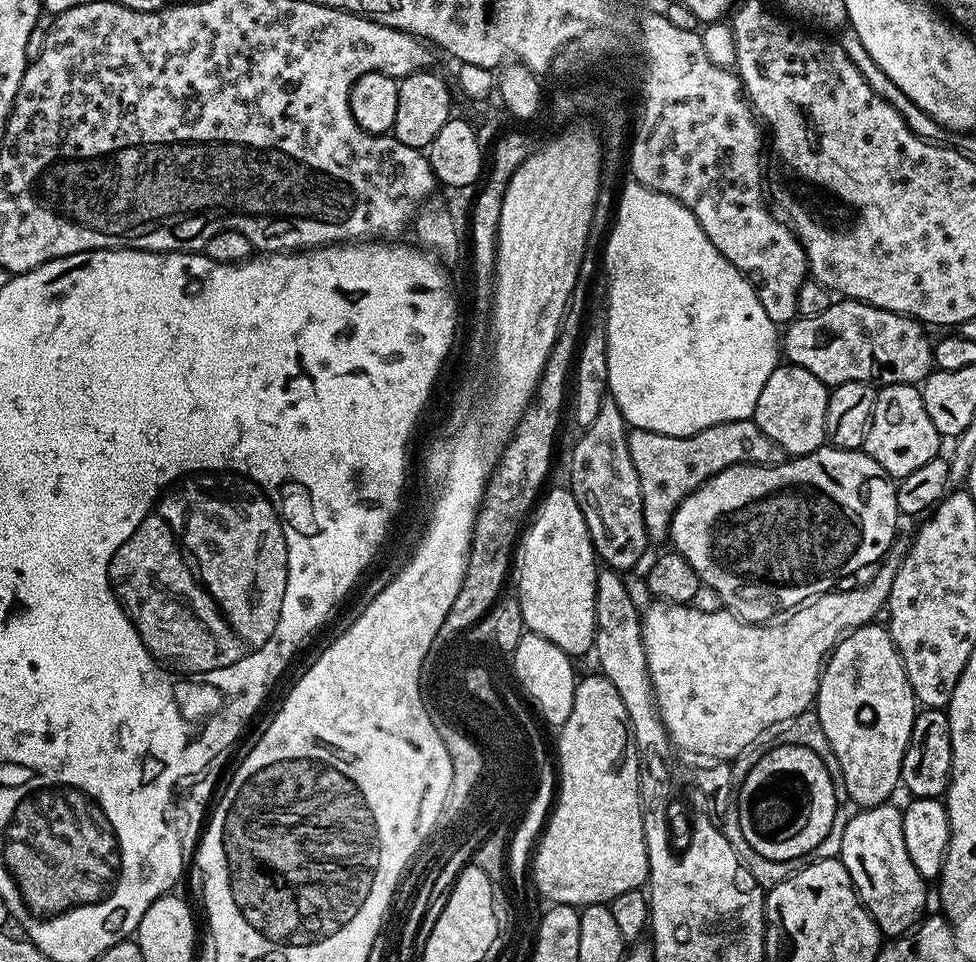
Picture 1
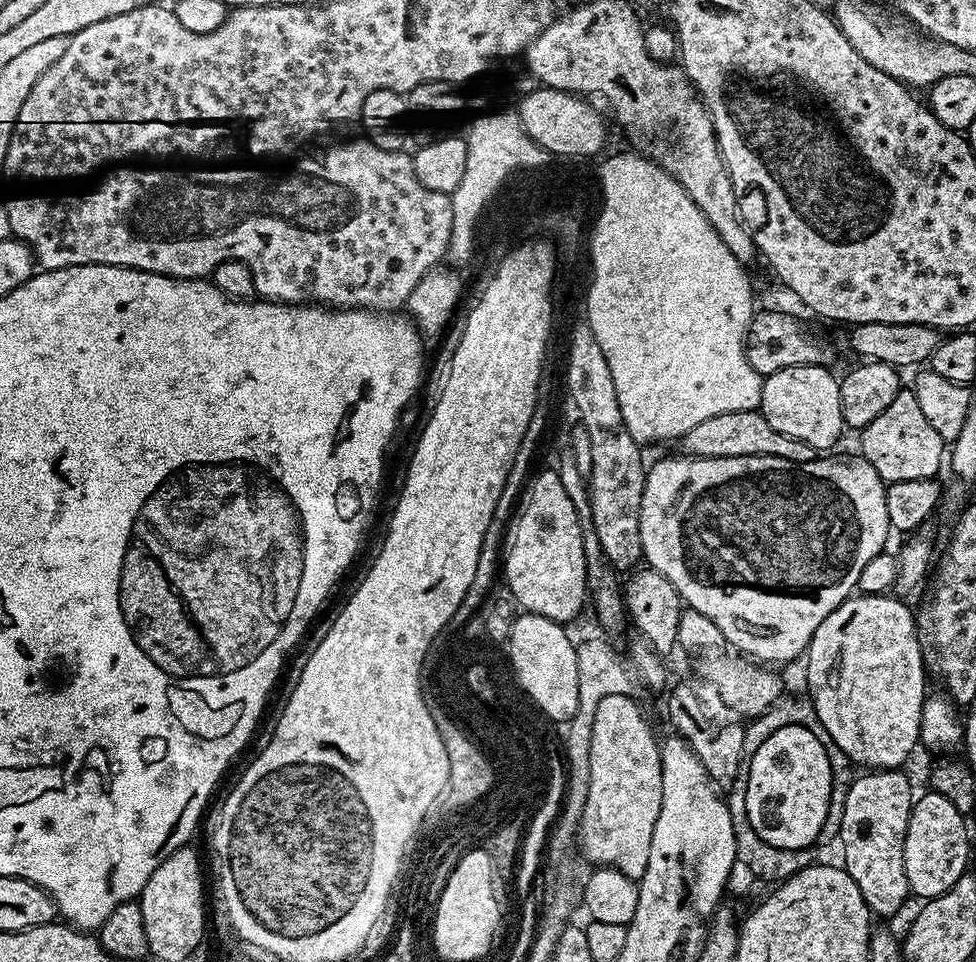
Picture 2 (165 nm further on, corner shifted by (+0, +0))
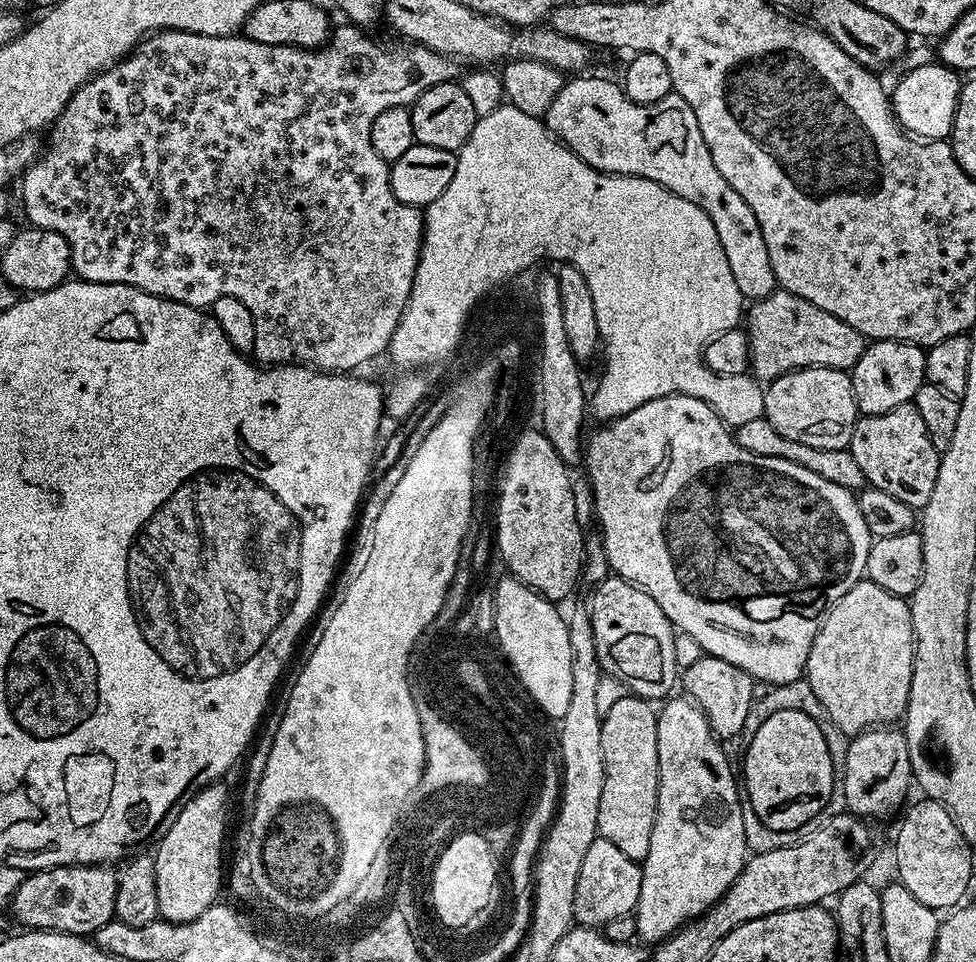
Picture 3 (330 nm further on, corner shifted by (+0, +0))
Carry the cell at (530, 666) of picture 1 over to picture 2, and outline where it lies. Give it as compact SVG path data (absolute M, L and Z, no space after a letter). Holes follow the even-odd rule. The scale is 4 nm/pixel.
M520 614L517 615L512 622L512 632L509 634L506 643L506 649L508 649L509 654L512 655L512 668L516 671L516 673L514 673L516 683L523 688L524 695L527 696L528 699L531 700L532 703L535 704L536 707L548 717L549 721L552 722L556 722L556 720L568 722L578 710L578 664L575 662L576 644L574 643L574 640L571 640L571 638L564 632L567 632L565 625L556 624L550 618L542 618L541 616L534 616L531 614Z

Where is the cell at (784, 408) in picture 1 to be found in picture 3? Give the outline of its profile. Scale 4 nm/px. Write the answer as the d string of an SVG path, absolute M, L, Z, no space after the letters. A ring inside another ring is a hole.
M797 368L794 372L787 372L785 376L777 376L764 388L763 419L768 420L770 426L774 426L774 430L782 434L782 438L794 438L794 442L806 442L806 446L826 450L848 448L858 419L852 377L839 368Z

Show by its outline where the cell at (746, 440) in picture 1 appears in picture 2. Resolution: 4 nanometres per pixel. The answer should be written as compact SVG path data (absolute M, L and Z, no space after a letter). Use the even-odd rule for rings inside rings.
M734 410L730 414L714 414L714 418L706 418L706 422L698 422L694 430L690 430L682 438L683 451L689 456L702 458L738 458L739 456L773 456L786 458L794 465L805 464L817 459L817 449L806 446L806 442L798 442L798 438L786 438L766 422L766 418L758 410Z

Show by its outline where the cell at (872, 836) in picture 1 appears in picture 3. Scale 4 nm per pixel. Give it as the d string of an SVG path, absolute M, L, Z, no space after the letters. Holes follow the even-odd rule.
M873 726L867 732L860 732L851 737L846 754L846 802L847 811L865 821L880 820L891 812L901 811L900 803L908 792L908 783L913 783L912 767L910 766L910 750L903 731L896 726Z

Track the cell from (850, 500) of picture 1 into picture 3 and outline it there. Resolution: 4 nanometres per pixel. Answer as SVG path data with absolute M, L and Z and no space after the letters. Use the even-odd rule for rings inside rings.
M677 394L648 400L630 410L630 414L607 421L590 436L582 452L582 464L588 467L592 500L596 503L596 516L600 519L598 532L603 539L611 571L646 590L646 594L650 594L650 598L662 606L662 614L666 614L673 629L694 638L707 655L717 656L746 670L753 681L765 680L768 686L801 679L808 666L810 646L814 646L814 638L828 609L838 603L865 575L867 554L874 537L868 531L866 518L862 518L862 510L858 510L857 493L851 488L838 486L838 482L826 482L826 478L818 478L814 470L786 462L786 458L762 458L758 454L750 454L750 450L742 450L729 425L709 404L693 396Z

